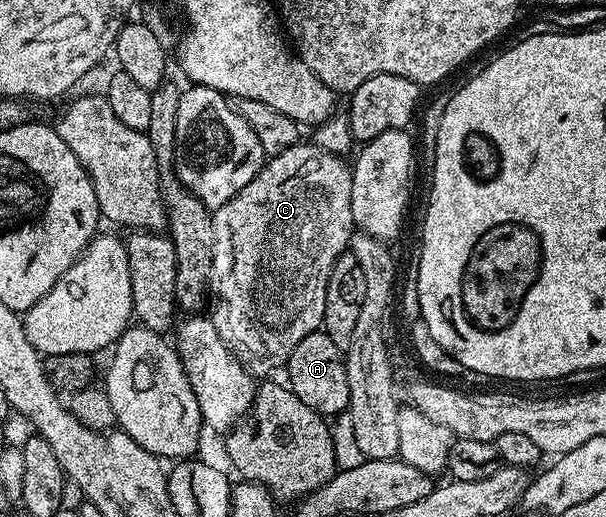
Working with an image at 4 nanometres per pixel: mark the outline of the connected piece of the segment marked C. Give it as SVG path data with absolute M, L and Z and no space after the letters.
M299 142L293 144L288 150L284 150L278 156L271 156L263 163L252 182L244 186L233 198L224 206L213 209L212 219L214 222L214 241L210 251L210 279L208 281L209 291L214 296L214 313L212 319L214 328L218 332L218 337L222 339L223 344L230 349L231 353L251 373L270 372L273 368L281 369L289 360L292 350L308 334L319 331L322 328L322 319L324 318L324 298L328 290L328 274L332 274L332 266L340 254L351 247L352 237L356 232L356 225L352 218L352 168L349 163L346 164L341 155L333 152L325 152L313 142Z

